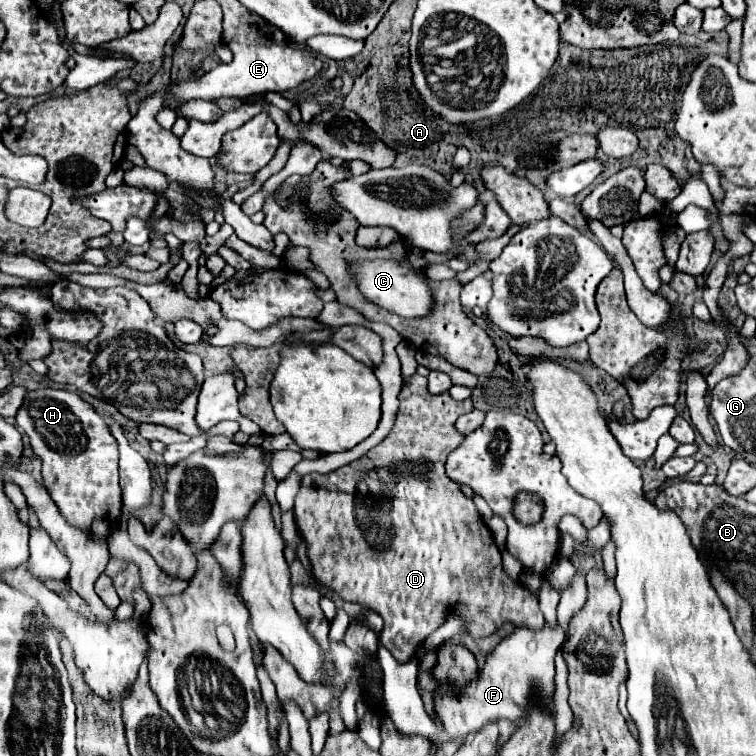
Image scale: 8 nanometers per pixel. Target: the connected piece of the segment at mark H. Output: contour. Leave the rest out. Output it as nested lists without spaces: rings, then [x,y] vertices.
[[[35,389],[27,391],[23,405],[15,415],[17,425],[27,433],[31,449],[43,461],[43,485],[47,487],[51,499],[59,507],[61,515],[83,531],[91,531],[93,525],[101,523],[109,533],[117,531],[117,517],[121,513],[121,487],[119,487],[119,449],[117,441],[109,431],[109,425],[95,409],[83,401],[77,393],[67,389]]]

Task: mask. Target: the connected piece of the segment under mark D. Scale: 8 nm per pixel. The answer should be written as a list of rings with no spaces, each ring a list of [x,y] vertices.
[[[413,373],[409,379],[403,379],[399,409],[389,435],[363,457],[327,475],[305,475],[301,479],[301,491],[295,497],[295,523],[299,535],[307,543],[307,555],[315,569],[315,579],[333,589],[341,599],[367,605],[379,613],[385,621],[381,643],[393,653],[393,657],[397,657],[397,661],[409,661],[417,645],[451,615],[461,617],[467,633],[479,639],[489,633],[487,615],[491,623],[497,621],[491,617],[499,613],[499,623],[509,621],[519,627],[523,601],[523,625],[535,625],[535,611],[531,611],[533,607],[529,601],[525,603],[525,599],[533,595],[525,591],[519,593],[519,585],[505,575],[501,553],[497,553],[497,545],[473,501],[445,475],[447,455],[465,439],[465,435],[455,429],[455,421],[467,411],[473,411],[471,399],[455,401],[449,393],[431,395],[427,389],[427,377]]]

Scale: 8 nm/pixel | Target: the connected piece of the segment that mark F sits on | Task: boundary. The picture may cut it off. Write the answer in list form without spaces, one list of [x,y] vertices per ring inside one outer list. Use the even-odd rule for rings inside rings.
[[[547,625],[541,631],[531,629],[515,629],[509,637],[505,637],[485,659],[485,667],[479,671],[479,675],[469,681],[465,687],[457,685],[439,685],[435,695],[435,721],[443,725],[443,729],[449,733],[451,739],[463,741],[469,733],[479,731],[483,725],[497,721],[497,719],[523,719],[523,715],[529,711],[529,693],[535,689],[535,683],[539,691],[547,697],[553,695],[555,685],[554,656],[558,648],[563,644],[565,631],[557,625]]]

